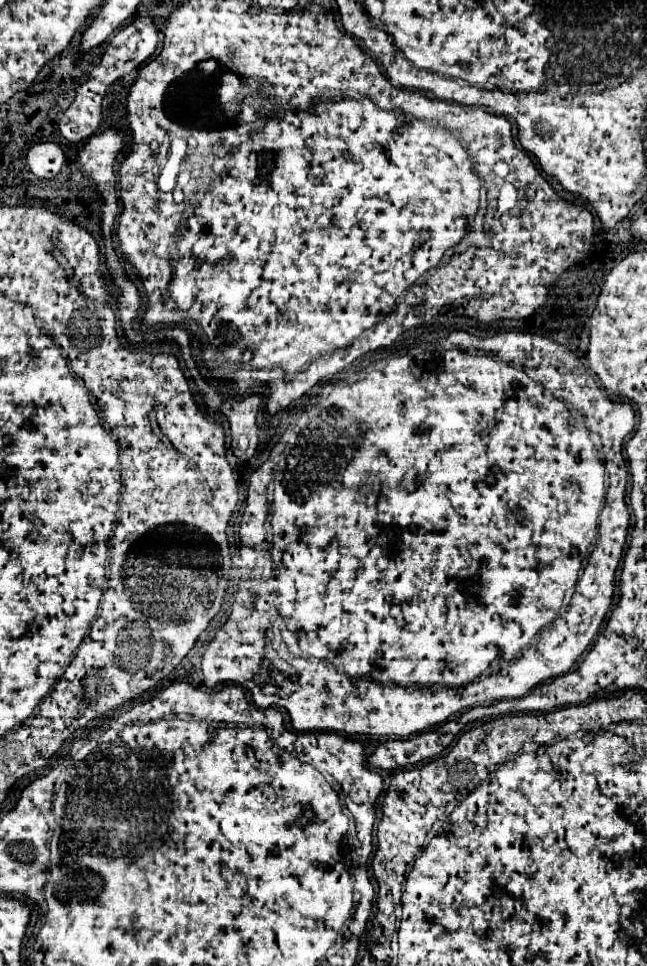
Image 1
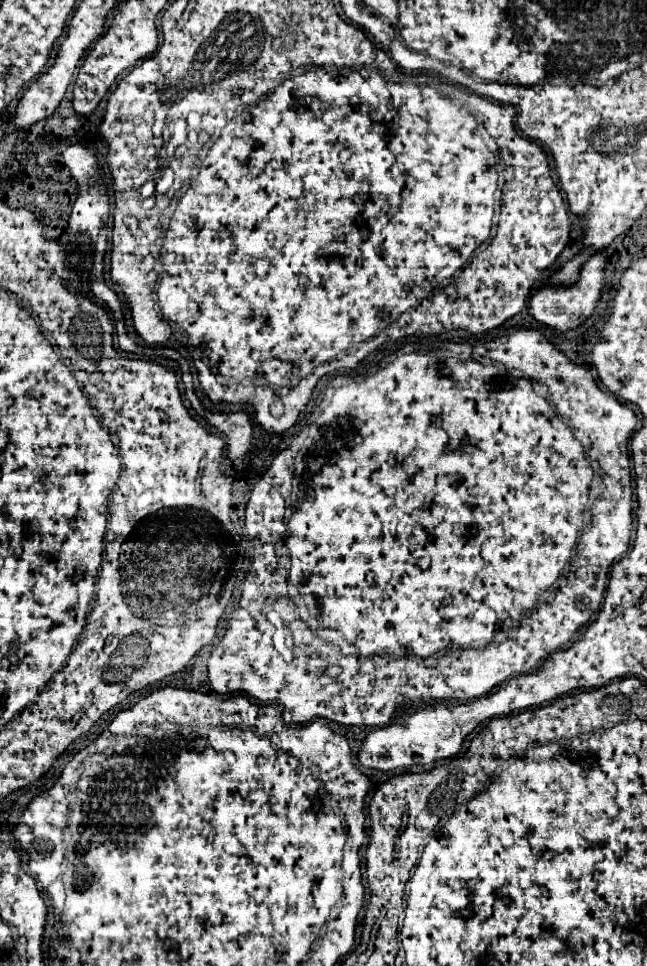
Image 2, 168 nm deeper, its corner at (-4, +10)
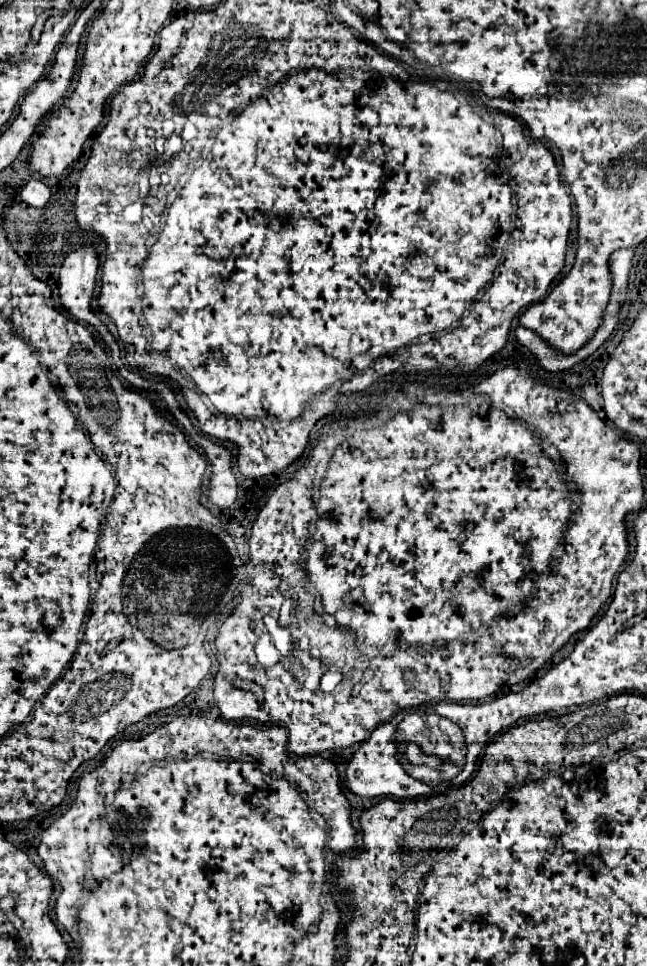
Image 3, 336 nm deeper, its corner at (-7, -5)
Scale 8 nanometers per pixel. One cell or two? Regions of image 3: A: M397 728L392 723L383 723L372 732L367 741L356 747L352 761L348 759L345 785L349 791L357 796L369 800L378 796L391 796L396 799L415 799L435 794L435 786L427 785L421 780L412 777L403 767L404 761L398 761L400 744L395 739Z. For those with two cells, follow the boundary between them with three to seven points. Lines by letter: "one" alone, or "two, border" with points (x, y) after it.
A: one

